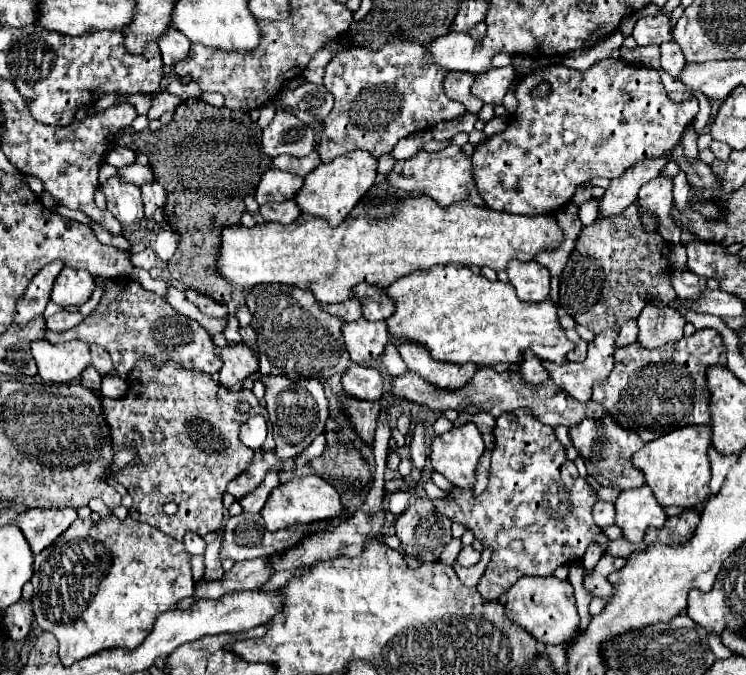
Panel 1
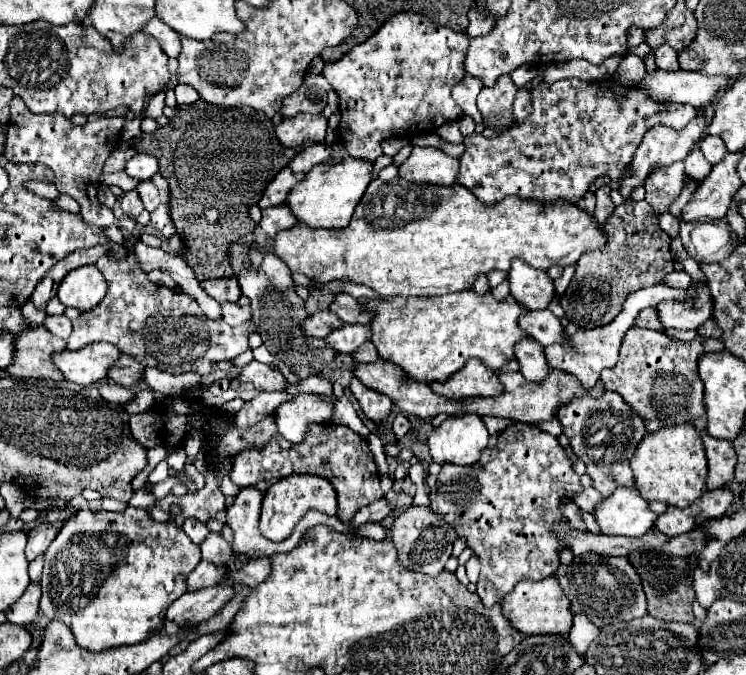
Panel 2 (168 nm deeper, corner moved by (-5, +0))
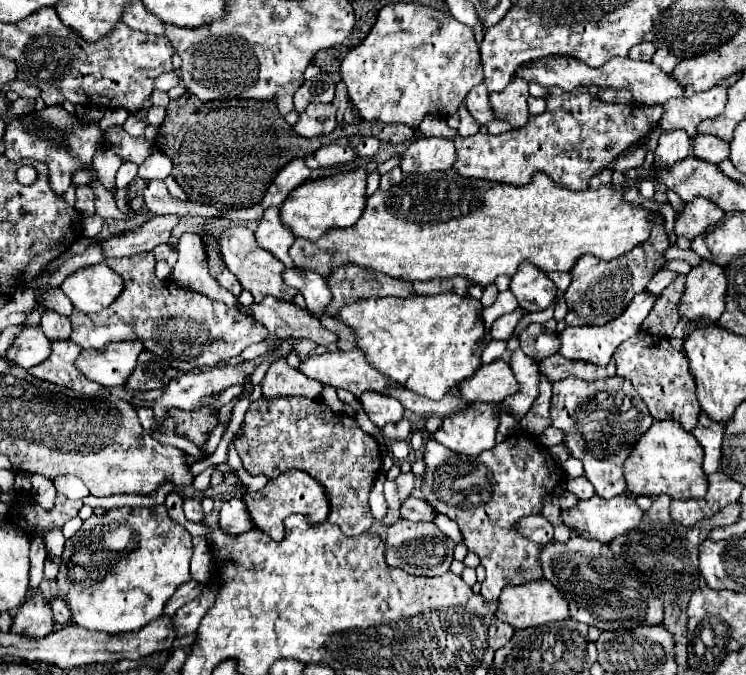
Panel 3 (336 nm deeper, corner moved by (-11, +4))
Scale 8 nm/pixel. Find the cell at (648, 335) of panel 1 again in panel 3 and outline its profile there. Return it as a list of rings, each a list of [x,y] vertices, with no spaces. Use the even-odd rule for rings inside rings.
[[[702,262],[692,268],[686,276],[686,286],[678,304],[680,318],[690,322],[710,320],[718,322],[724,312],[726,278],[722,266],[712,266],[712,262]]]

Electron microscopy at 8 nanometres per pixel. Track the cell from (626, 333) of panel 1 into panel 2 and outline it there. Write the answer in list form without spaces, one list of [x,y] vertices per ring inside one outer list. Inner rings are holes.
[[[654,306],[646,308],[646,310],[642,310],[638,314],[636,326],[640,326],[640,328],[652,328],[652,330],[664,330],[662,322],[658,322],[658,310]]]

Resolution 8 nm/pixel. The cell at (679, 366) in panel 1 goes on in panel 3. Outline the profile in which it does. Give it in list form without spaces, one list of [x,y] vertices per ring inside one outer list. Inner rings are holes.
[[[638,332],[620,344],[614,354],[614,362],[618,376],[632,382],[654,420],[678,420],[688,432],[692,432],[692,426],[698,424],[702,408],[696,398],[696,380],[690,372],[690,364],[684,352],[676,350],[664,336]]]

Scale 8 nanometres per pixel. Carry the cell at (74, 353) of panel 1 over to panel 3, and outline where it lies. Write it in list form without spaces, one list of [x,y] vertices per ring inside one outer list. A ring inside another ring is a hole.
[[[112,342],[104,350],[82,350],[76,358],[76,368],[92,382],[98,382],[100,386],[122,386],[126,378],[132,374],[136,366],[138,354],[144,350],[140,342]]]

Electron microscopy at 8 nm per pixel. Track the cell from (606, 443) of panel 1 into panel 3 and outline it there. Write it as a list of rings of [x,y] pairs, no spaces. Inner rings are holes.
[[[618,376],[592,384],[580,382],[580,378],[566,378],[564,382],[558,382],[552,392],[552,426],[564,430],[564,444],[572,450],[574,458],[582,460],[586,478],[592,482],[596,494],[602,498],[612,498],[626,492],[624,460],[630,456],[634,444],[654,422],[644,402],[640,402],[632,390],[630,382]],[[574,440],[578,450],[574,450]]]

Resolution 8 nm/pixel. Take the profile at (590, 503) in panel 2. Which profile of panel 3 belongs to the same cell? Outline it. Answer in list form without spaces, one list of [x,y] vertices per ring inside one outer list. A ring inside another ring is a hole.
[[[584,476],[582,478],[570,478],[566,482],[566,490],[572,492],[572,494],[576,494],[580,500],[588,500],[588,498],[592,498],[596,494],[594,492],[594,486]]]

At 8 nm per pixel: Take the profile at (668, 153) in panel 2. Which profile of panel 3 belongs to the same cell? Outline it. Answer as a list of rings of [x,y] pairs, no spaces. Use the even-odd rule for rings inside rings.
[[[716,86],[688,98],[672,98],[664,104],[660,130],[662,134],[672,130],[684,130],[690,138],[696,138],[698,124],[702,120],[716,118],[718,114],[722,114],[724,104],[726,104],[726,86]]]

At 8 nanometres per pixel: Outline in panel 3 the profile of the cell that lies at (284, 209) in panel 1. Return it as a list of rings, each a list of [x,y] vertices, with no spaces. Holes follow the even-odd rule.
[[[278,208],[264,210],[264,218],[260,220],[260,224],[256,228],[256,240],[264,250],[270,250],[280,262],[284,262],[286,268],[294,266],[292,258],[288,256],[288,248],[292,246],[296,236],[280,220],[280,210]]]

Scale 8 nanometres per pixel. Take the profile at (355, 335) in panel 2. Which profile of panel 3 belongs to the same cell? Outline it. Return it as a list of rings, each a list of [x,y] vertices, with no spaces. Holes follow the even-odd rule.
[[[266,296],[260,304],[244,308],[244,312],[262,322],[270,334],[276,334],[278,340],[284,340],[288,336],[302,336],[314,340],[320,346],[332,346],[338,342],[338,334],[324,328],[320,324],[320,318],[316,318],[312,312],[308,312],[306,308],[296,308],[290,302],[280,302],[272,296]]]

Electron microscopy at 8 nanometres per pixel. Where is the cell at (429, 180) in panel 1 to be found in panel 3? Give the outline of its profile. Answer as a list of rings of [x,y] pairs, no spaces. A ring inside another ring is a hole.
[[[416,138],[404,152],[400,168],[408,174],[450,170],[456,162],[454,142],[446,138]]]

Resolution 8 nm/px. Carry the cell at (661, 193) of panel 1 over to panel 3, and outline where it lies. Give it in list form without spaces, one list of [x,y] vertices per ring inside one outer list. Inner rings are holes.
[[[674,130],[672,134],[662,134],[658,140],[658,148],[654,152],[654,170],[656,170],[656,192],[668,192],[668,186],[658,180],[658,172],[674,166],[690,154],[690,138],[682,130]]]

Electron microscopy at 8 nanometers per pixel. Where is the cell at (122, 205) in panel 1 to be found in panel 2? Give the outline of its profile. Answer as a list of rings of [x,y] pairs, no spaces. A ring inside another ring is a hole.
[[[130,190],[125,193],[121,200],[121,207],[128,218],[136,218],[144,210],[142,208],[142,200],[140,200],[140,196],[138,196],[136,190]]]

